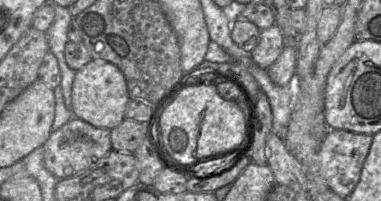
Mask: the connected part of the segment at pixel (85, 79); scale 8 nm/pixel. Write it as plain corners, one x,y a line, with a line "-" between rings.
93,59
76,71
72,86
73,118
97,128
113,129
126,118
130,99
125,76
116,65
103,59

